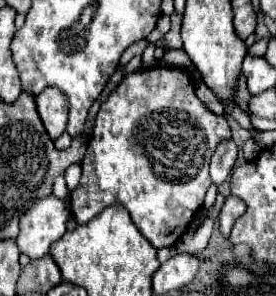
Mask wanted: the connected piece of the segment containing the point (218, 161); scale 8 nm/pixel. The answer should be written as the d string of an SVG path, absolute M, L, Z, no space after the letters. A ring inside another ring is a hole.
M232 138L218 142L218 148L216 148L216 152L212 156L212 164L210 164L210 176L212 176L214 184L222 184L230 176L236 156L238 156L238 144Z

